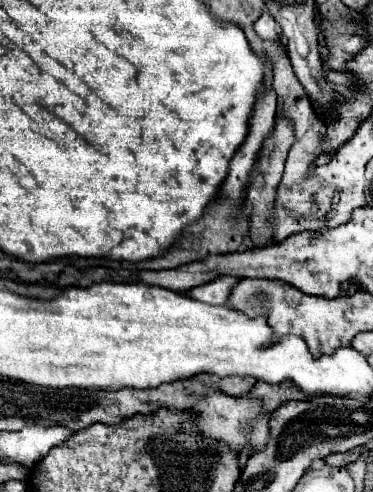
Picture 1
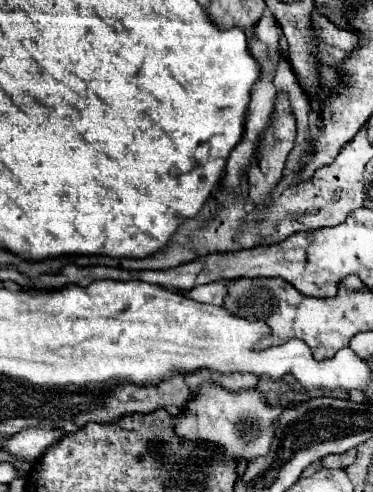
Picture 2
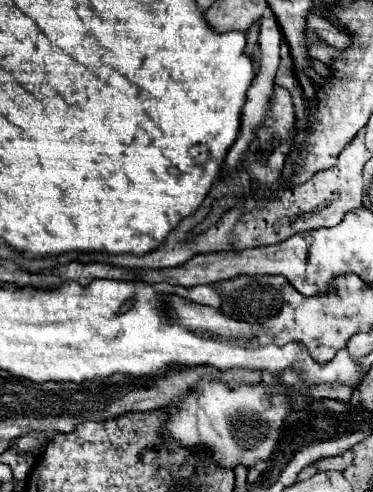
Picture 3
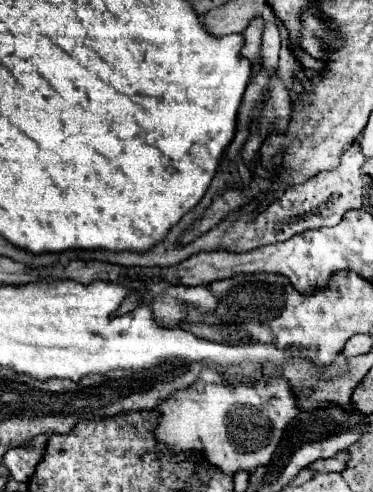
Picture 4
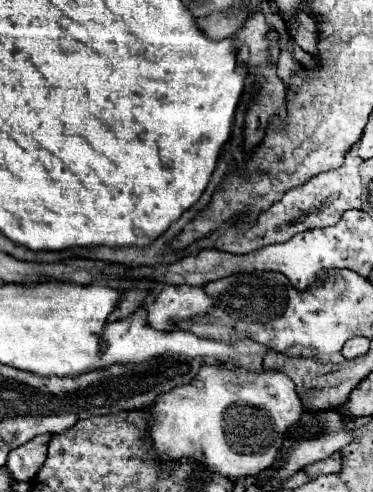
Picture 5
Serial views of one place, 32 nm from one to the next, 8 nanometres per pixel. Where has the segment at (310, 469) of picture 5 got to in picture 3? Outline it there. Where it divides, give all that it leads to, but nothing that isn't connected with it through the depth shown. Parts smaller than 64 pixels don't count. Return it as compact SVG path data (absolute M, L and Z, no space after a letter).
M348 450L348 452L342 452L338 456L330 456L328 460L318 460L316 468L322 472L324 470L344 470L350 462L352 462L352 452Z

